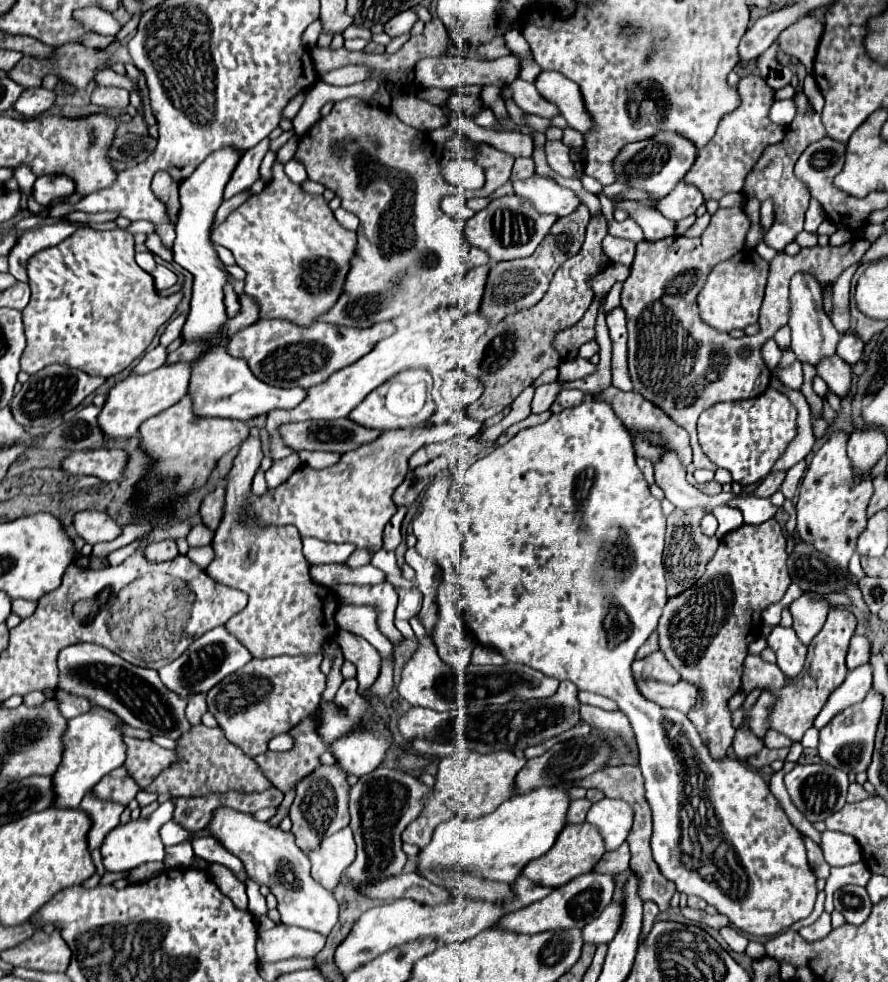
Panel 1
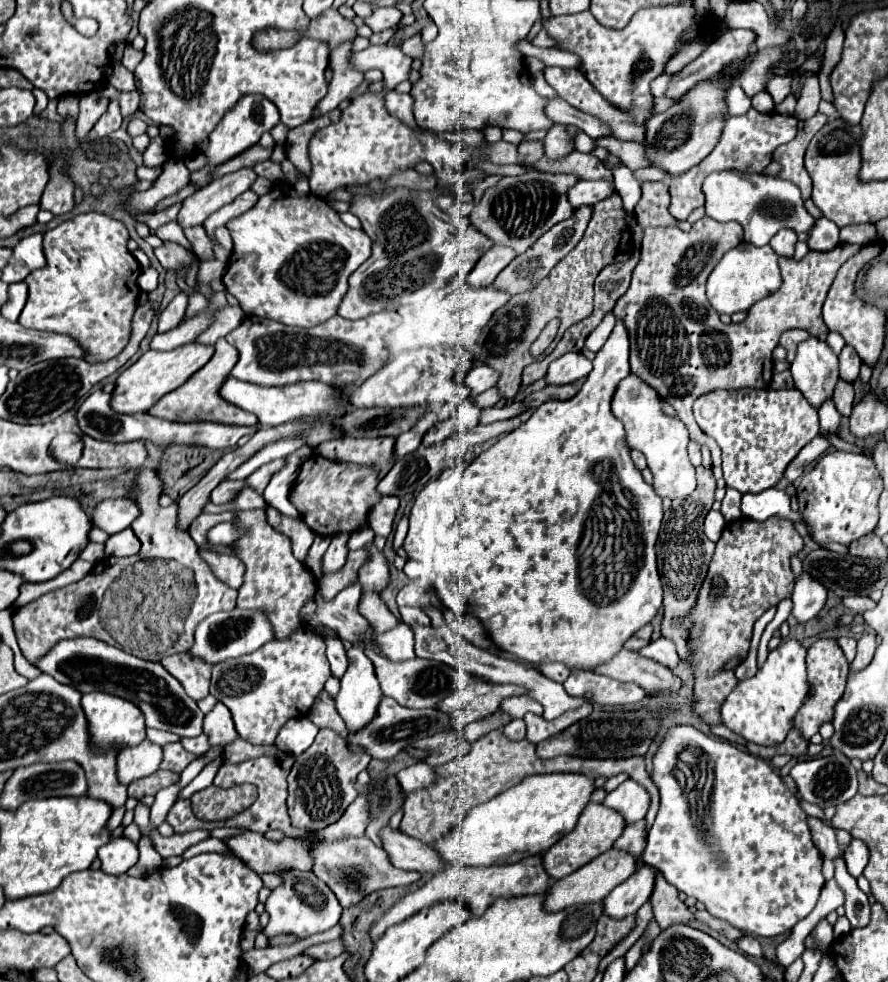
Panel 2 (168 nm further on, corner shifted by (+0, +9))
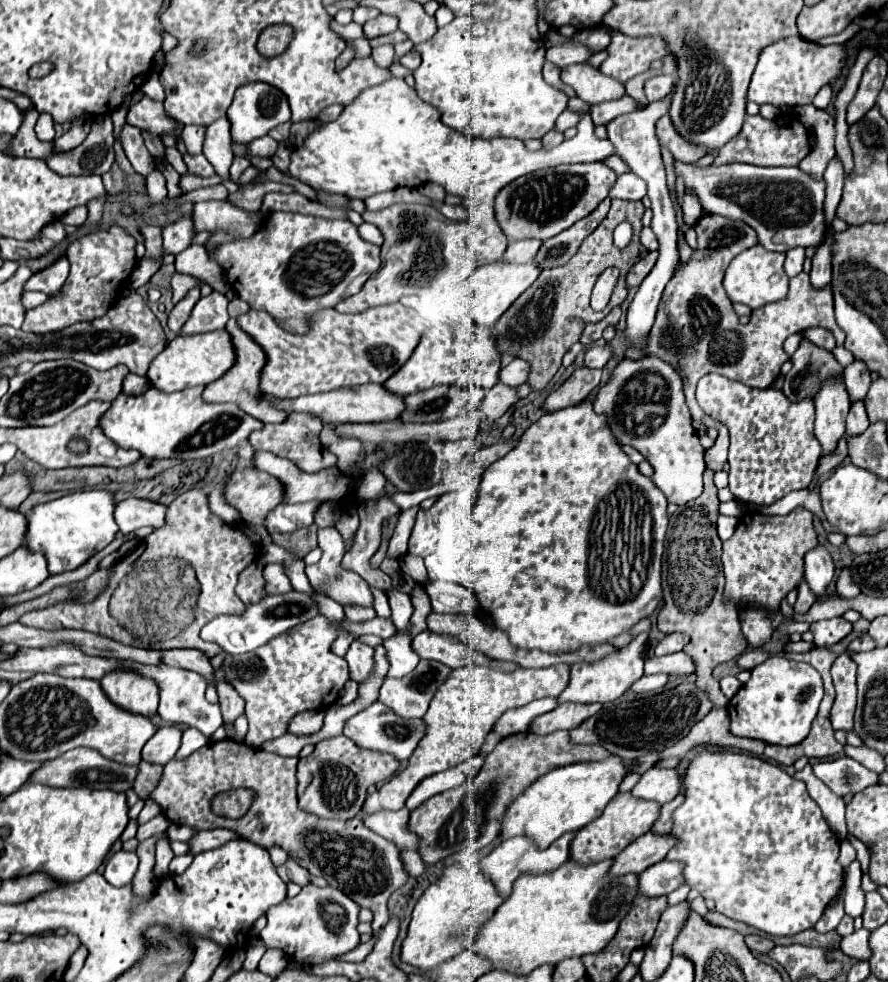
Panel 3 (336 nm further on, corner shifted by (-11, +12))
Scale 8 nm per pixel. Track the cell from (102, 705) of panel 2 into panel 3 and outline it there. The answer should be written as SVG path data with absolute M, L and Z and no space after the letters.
M120 672L102 678L100 686L108 700L126 712L140 714L144 718L154 718L158 714L158 686L148 678Z

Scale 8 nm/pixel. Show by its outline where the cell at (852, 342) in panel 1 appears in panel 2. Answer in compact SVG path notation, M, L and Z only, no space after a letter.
M845 345L845 349L839 355L839 373L841 373L841 379L847 381L847 383L855 383L855 379L859 377L859 369L861 369L861 359L853 351L853 347Z

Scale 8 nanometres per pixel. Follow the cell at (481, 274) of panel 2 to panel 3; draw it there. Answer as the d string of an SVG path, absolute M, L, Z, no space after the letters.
M516 240L516 242L510 242L504 256L502 256L502 262L508 262L508 264L526 264L528 260L532 260L540 248L540 240Z

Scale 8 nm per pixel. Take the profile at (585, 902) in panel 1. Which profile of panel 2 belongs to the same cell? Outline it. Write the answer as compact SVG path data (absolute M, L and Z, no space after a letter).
M613 847L613 849L605 851L603 855L595 857L591 863L583 865L581 869L577 869L575 873L571 873L569 877L557 881L549 889L549 895L545 899L545 909L547 911L561 911L565 907L577 905L577 903L597 903L597 901L603 901L607 897L607 893L613 891L613 887L617 887L629 875L633 875L635 869L637 869L637 859L631 853L623 853L623 851Z

